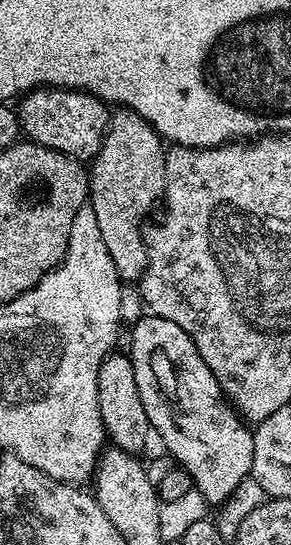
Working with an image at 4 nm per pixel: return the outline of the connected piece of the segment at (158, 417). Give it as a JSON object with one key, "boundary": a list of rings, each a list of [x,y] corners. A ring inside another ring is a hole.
{"boundary":[[[146,313],[133,326],[130,346],[127,353],[133,359],[135,368],[135,385],[139,387],[139,397],[143,400],[143,408],[147,408],[147,420],[150,427],[161,437],[163,445],[169,449],[180,469],[186,470],[193,478],[196,493],[202,494],[211,505],[228,503],[229,498],[239,488],[244,478],[250,477],[253,469],[253,430],[243,421],[240,414],[233,409],[221,386],[215,380],[211,368],[199,356],[199,348],[171,320],[163,320],[158,314]]]}

